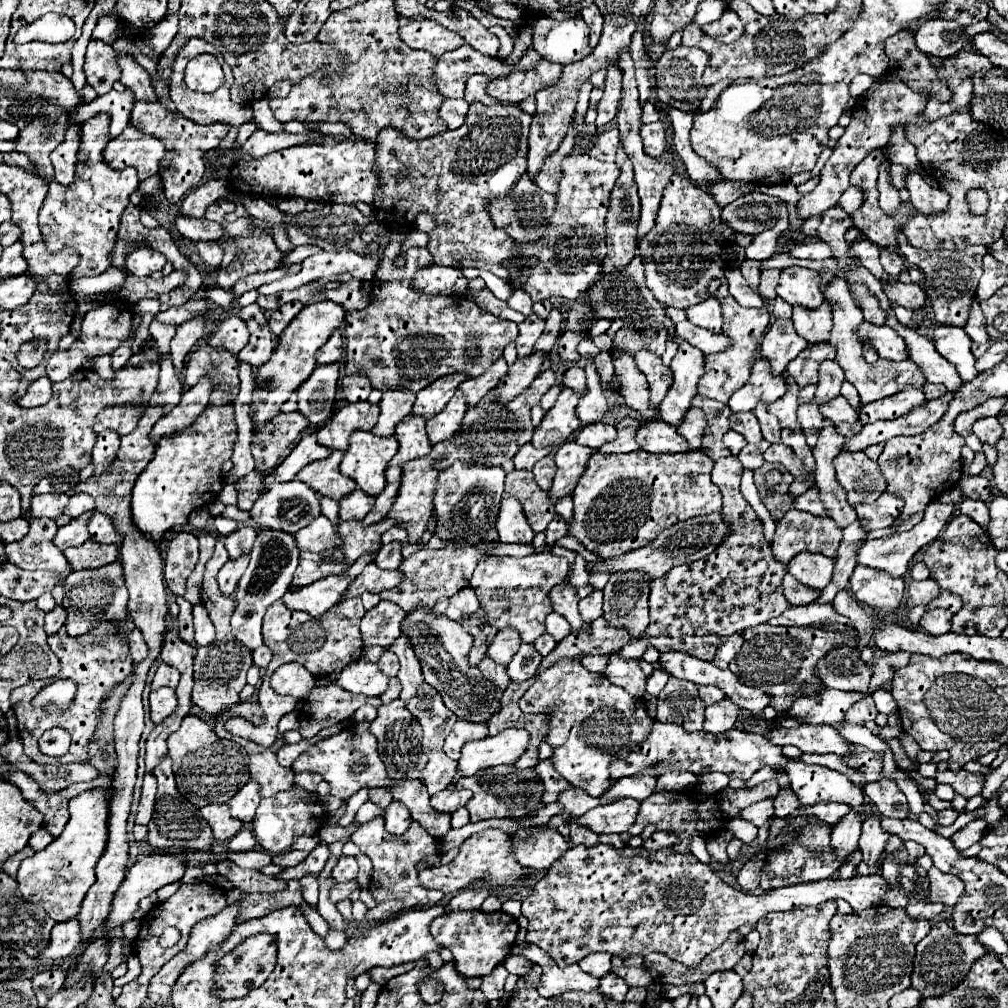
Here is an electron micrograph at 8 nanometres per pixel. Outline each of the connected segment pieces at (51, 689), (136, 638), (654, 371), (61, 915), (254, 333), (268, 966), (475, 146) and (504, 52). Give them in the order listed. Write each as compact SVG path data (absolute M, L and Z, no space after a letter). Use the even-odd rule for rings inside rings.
M56 680L50 686L44 686L44 692L48 692L48 698L52 698L52 706L56 706L58 710L66 710L74 700L76 686L70 680Z
M138 628L128 636L128 644L130 644L132 662L134 662L134 664L142 662L142 660L146 658L146 654L148 654L148 646L146 646L146 642L144 642L144 638L142 638L142 632L140 632Z
M638 350L634 360L650 384L650 404L656 408L672 384L672 372L662 364L660 356L650 350Z
M92 790L82 792L80 796L72 798L70 802L70 820L64 832L42 852L26 858L18 870L18 884L20 894L28 898L28 902L42 906L52 920L64 922L78 914L80 904L94 884L94 866L106 848L106 818L108 818L108 790Z
M256 302L240 308L238 316L246 320L248 330L250 330L250 342L238 352L238 360L248 362L250 366L258 368L266 364L274 352L274 342L272 342L268 320L264 316L264 310Z
M256 934L246 938L240 946L236 946L228 956L218 962L216 986L222 998L240 998L246 996L252 988L258 988L276 966L276 942L268 934Z
M472 102L468 108L468 116L460 128L446 130L442 134L436 134L434 138L426 140L404 138L406 134L386 126L386 130L382 130L376 138L376 172L380 174L382 190L374 202L374 216L384 218L384 222L392 230L394 222L398 228L408 228L418 212L422 210L430 212L438 222L438 228L430 234L428 242L428 250L434 256L434 264L454 266L454 268L466 268L466 266L484 268L510 284L510 268L504 268L502 262L506 258L518 260L520 254L516 250L514 238L510 238L506 230L498 230L494 226L490 210L486 210L486 202L490 202L490 198L504 198L506 194L510 194L514 182L518 182L518 178L526 172L530 122L532 116L520 110L520 106L514 104L484 106L482 102ZM402 166L408 166L408 176L404 182L398 184L394 176Z
M492 26L492 28L488 28L488 30L500 38L498 58L500 58L500 60L506 60L506 58L512 54L512 50L514 50L514 40L512 40L512 38L508 36L508 32L506 32L504 28L500 28L500 26Z

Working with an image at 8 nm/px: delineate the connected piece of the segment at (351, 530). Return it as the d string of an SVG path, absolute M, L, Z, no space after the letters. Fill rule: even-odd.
M384 518L382 522L376 522L374 526L362 526L362 520L340 522L338 532L344 538L342 550L346 554L346 562L356 562L360 554L378 550L382 546L378 538L382 536L382 532L390 530L394 524L396 524L394 518Z

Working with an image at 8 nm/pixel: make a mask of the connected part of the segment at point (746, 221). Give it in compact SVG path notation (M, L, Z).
M762 192L744 194L732 204L722 208L722 224L734 232L758 234L774 226L778 218L778 198L766 196Z

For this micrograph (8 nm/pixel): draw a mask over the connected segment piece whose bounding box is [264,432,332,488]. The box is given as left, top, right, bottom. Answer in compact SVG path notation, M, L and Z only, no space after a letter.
M306 432L304 438L292 448L292 452L268 474L264 476L264 488L268 488L274 482L288 482L292 480L306 464L326 458L332 450L322 446L320 442L316 442L316 434L314 432Z

